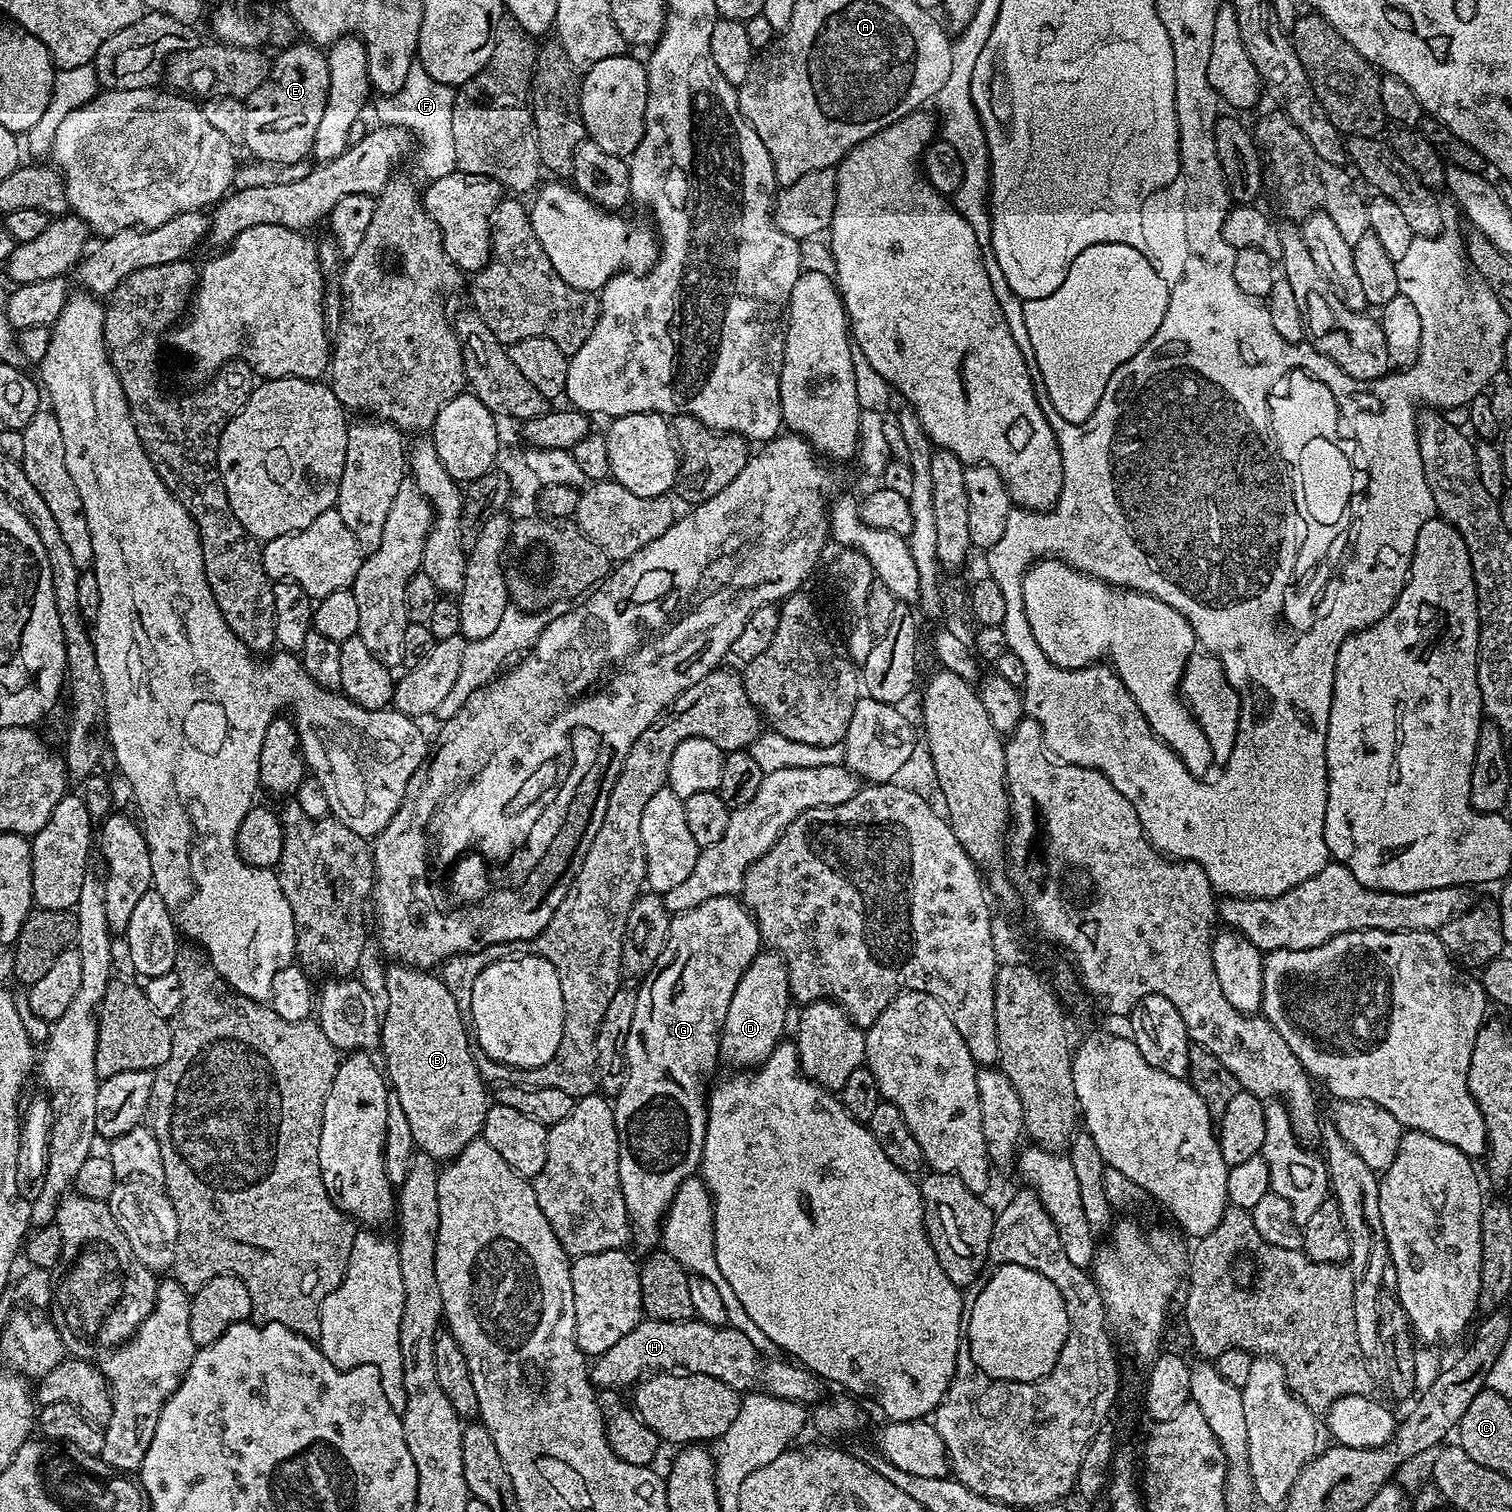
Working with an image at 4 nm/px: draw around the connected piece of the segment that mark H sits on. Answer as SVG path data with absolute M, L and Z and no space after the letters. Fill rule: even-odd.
M644 1318L634 1330L630 1330L630 1334L618 1338L610 1350L595 1357L590 1375L597 1389L631 1389L649 1374L683 1370L718 1378L718 1382L726 1382L726 1386L741 1394L769 1393L803 1406L815 1405L821 1399L822 1381L815 1372L791 1359L771 1360L764 1355L768 1354L750 1342L744 1332L731 1326L717 1326L695 1318L674 1322Z

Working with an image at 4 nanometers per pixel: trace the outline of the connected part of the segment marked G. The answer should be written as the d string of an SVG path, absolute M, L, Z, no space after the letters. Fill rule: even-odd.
M736 896L710 898L706 902L702 902L702 906L694 906L690 910L678 912L672 916L672 925L668 931L668 941L664 950L667 954L660 956L656 965L652 967L652 971L643 977L641 984L644 985L635 989L634 1019L630 1021L630 1034L626 1034L626 1046L624 1047L624 1061L628 1064L628 1073L622 1090L615 1093L612 1110L618 1130L618 1182L622 1186L622 1196L626 1198L628 1222L632 1226L631 1243L644 1248L643 1250L655 1249L661 1243L662 1225L665 1216L668 1215L668 1207L672 1204L674 1194L678 1194L678 1188L682 1186L682 1182L686 1182L686 1178L697 1175L700 1159L704 1153L708 1126L708 1101L706 1087L704 1088L704 1076L710 1075L720 1060L720 1034L724 1030L726 1010L730 1010L730 998L734 998L734 990L738 990L738 982L742 978L742 974L746 974L750 962L754 962L754 958L762 950L760 928L743 899Z

